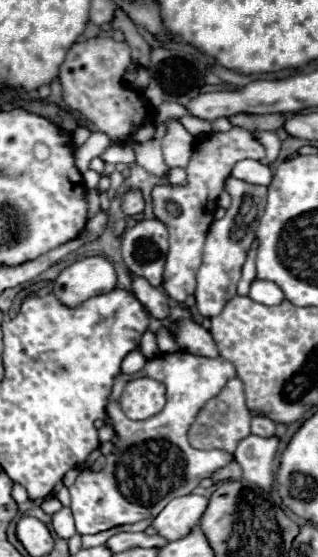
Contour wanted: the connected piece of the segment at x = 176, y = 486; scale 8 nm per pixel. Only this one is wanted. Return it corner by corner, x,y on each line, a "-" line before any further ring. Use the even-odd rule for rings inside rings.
186,351
174,353
160,353
146,361
144,369
134,375
120,373
114,379
108,403
106,403
106,417
104,423
112,429
118,429
118,449
108,457
106,467
100,473
90,469
82,471
76,483
70,487
72,495
72,513
76,521
76,531
80,535
98,533
122,523
136,523
148,517
156,517
170,499
190,495
194,487
204,477
212,477
218,469
226,467
234,457
228,451
212,449
212,451
198,451
188,443
188,429
192,425
192,417
216,397
226,381
236,377
234,365
218,359
198,357
-
136,377
152,377
166,387
166,405
160,413
144,419
132,421
120,411
120,395
128,381

